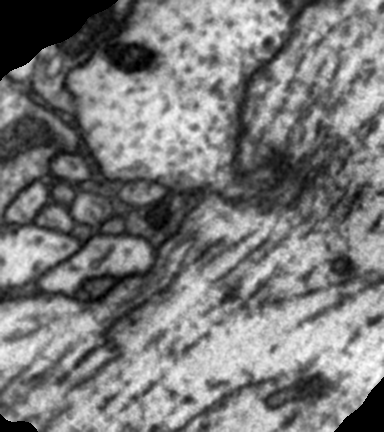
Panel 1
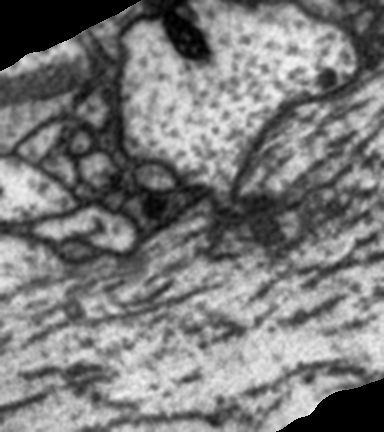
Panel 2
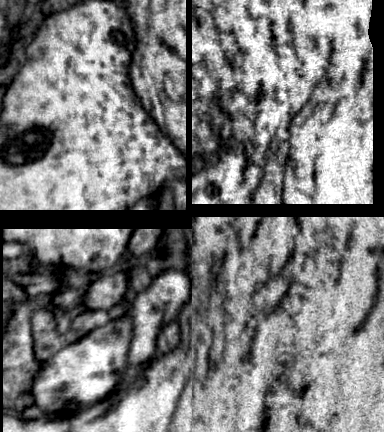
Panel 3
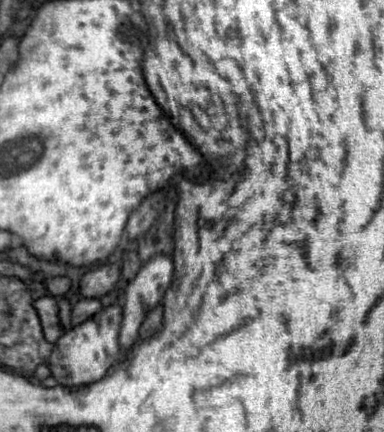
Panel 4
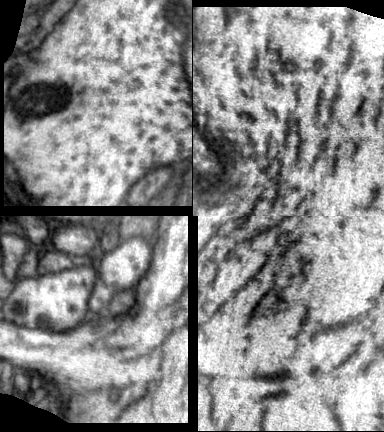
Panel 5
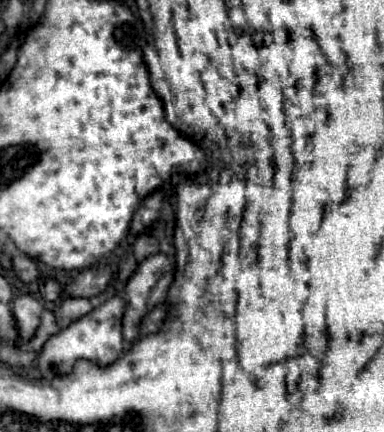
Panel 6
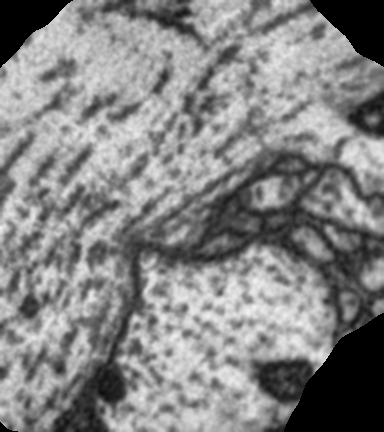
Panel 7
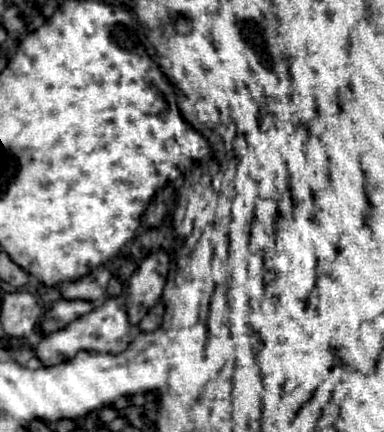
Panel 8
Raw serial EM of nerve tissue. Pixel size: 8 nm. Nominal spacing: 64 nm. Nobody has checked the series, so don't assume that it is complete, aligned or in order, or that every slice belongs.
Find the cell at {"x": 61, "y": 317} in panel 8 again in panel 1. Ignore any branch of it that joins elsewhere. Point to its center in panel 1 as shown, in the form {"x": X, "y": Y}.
{"x": 55, "y": 217}

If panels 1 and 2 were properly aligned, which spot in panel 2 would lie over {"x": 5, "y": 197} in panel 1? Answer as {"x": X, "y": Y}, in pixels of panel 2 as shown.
{"x": 25, "y": 133}

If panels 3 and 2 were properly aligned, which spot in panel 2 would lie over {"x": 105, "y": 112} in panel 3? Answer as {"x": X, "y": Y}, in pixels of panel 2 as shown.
{"x": 239, "y": 99}

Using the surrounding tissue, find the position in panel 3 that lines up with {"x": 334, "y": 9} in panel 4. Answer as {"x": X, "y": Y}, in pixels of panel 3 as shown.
{"x": 334, "y": 4}

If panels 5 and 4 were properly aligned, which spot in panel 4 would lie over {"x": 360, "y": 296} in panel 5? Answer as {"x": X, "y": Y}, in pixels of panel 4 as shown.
{"x": 378, "y": 252}

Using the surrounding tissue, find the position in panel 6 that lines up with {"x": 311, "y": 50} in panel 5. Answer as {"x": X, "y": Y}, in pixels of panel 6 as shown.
{"x": 250, "y": 11}

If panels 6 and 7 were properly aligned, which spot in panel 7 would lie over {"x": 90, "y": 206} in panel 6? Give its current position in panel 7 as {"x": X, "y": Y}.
{"x": 258, "y": 291}

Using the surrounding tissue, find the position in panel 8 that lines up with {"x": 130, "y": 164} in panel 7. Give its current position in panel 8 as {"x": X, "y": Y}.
{"x": 276, "y": 212}

